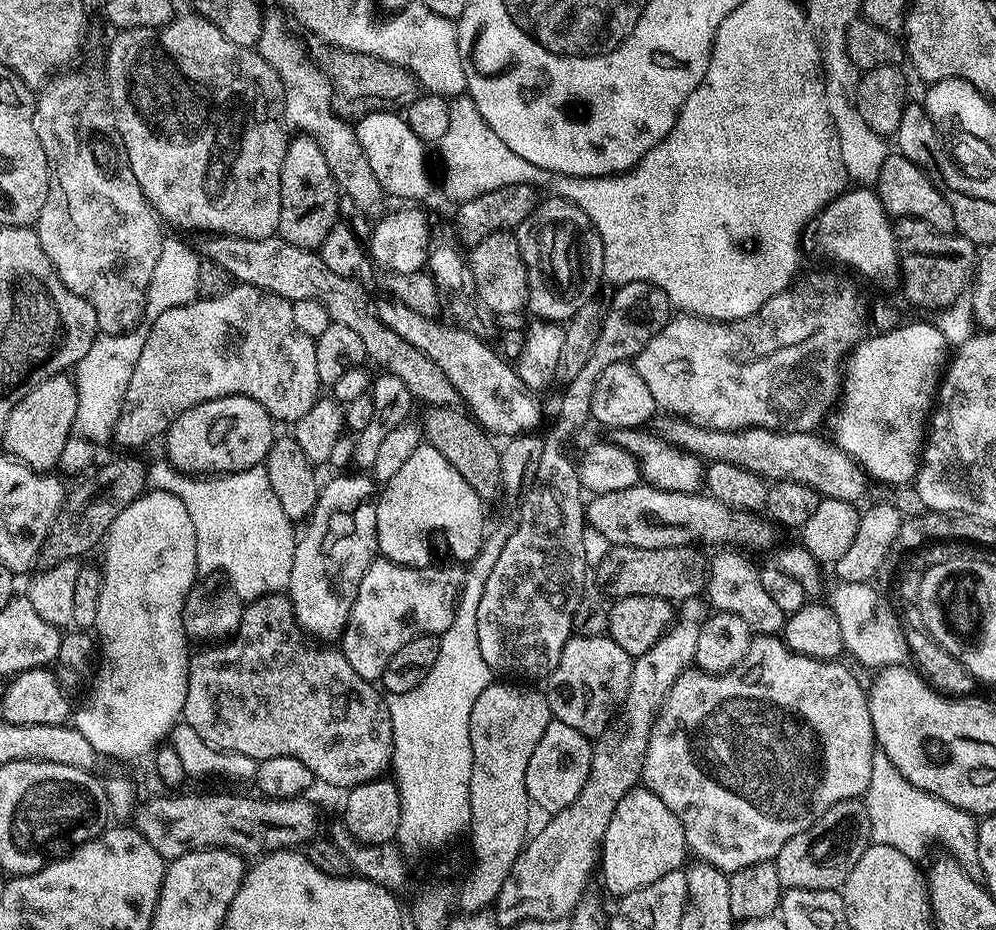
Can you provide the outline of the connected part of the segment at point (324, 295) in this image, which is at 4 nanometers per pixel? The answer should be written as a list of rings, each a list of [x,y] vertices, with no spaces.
[[[213,235],[204,244],[203,255],[213,260],[224,272],[233,276],[233,281],[261,288],[264,292],[273,292],[287,300],[313,300],[326,306],[326,314],[334,324],[347,326],[362,338],[364,355],[369,361],[381,364],[381,369],[393,372],[410,390],[413,401],[424,403],[433,408],[455,409],[461,403],[459,394],[454,390],[450,378],[442,374],[435,362],[430,362],[422,350],[410,346],[404,338],[398,338],[392,330],[376,317],[355,280],[338,278],[334,270],[322,262],[319,251],[302,249],[286,242],[280,235],[267,236],[261,240],[251,240],[241,236]]]

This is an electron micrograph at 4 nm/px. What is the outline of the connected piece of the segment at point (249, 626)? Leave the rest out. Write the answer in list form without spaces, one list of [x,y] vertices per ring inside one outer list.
[[[271,592],[268,596],[259,596],[245,607],[242,622],[238,626],[236,635],[219,646],[204,646],[201,652],[193,651],[188,658],[188,681],[186,682],[186,700],[184,702],[183,723],[189,724],[196,734],[214,749],[222,752],[233,752],[245,755],[256,761],[266,758],[298,758],[315,774],[322,785],[329,784],[332,788],[347,790],[358,786],[362,782],[370,782],[381,777],[392,762],[392,723],[388,713],[388,705],[381,689],[373,681],[363,680],[355,673],[350,662],[346,662],[344,653],[336,646],[321,646],[317,637],[305,631],[303,625],[296,620],[292,613],[292,602],[287,595]]]

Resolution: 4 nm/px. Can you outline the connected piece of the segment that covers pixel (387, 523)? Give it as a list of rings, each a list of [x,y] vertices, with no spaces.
[[[421,442],[418,450],[410,454],[410,459],[398,469],[394,478],[383,481],[378,492],[376,502],[376,547],[379,555],[386,560],[392,560],[395,564],[402,564],[406,568],[426,568],[433,563],[432,560],[432,535],[441,532],[452,556],[461,562],[472,560],[478,554],[486,535],[484,528],[485,501],[470,490],[466,478],[434,450],[434,446],[427,442]]]

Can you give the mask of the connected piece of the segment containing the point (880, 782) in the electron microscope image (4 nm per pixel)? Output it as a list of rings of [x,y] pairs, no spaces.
[[[879,750],[873,751],[870,766],[870,786],[866,793],[866,803],[870,814],[870,830],[872,840],[877,844],[894,846],[894,850],[902,850],[902,854],[919,857],[920,847],[927,840],[937,840],[945,844],[947,851],[965,866],[976,864],[978,858],[978,820],[958,806],[950,806],[950,802],[942,802],[934,794],[914,786]]]

